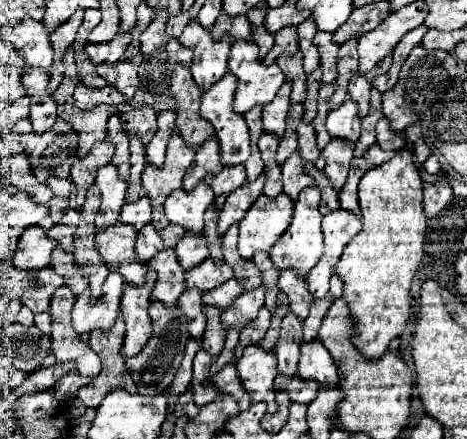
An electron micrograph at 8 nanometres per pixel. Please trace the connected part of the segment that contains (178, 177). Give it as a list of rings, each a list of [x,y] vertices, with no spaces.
[[[173,134],[167,144],[167,160],[163,170],[151,170],[151,166],[145,168],[141,184],[143,184],[143,196],[151,198],[153,204],[151,224],[155,226],[155,230],[161,230],[169,224],[167,218],[163,218],[163,202],[173,190],[183,186],[183,176],[191,166],[193,156],[195,150],[191,150],[191,146],[183,146],[183,138]]]

